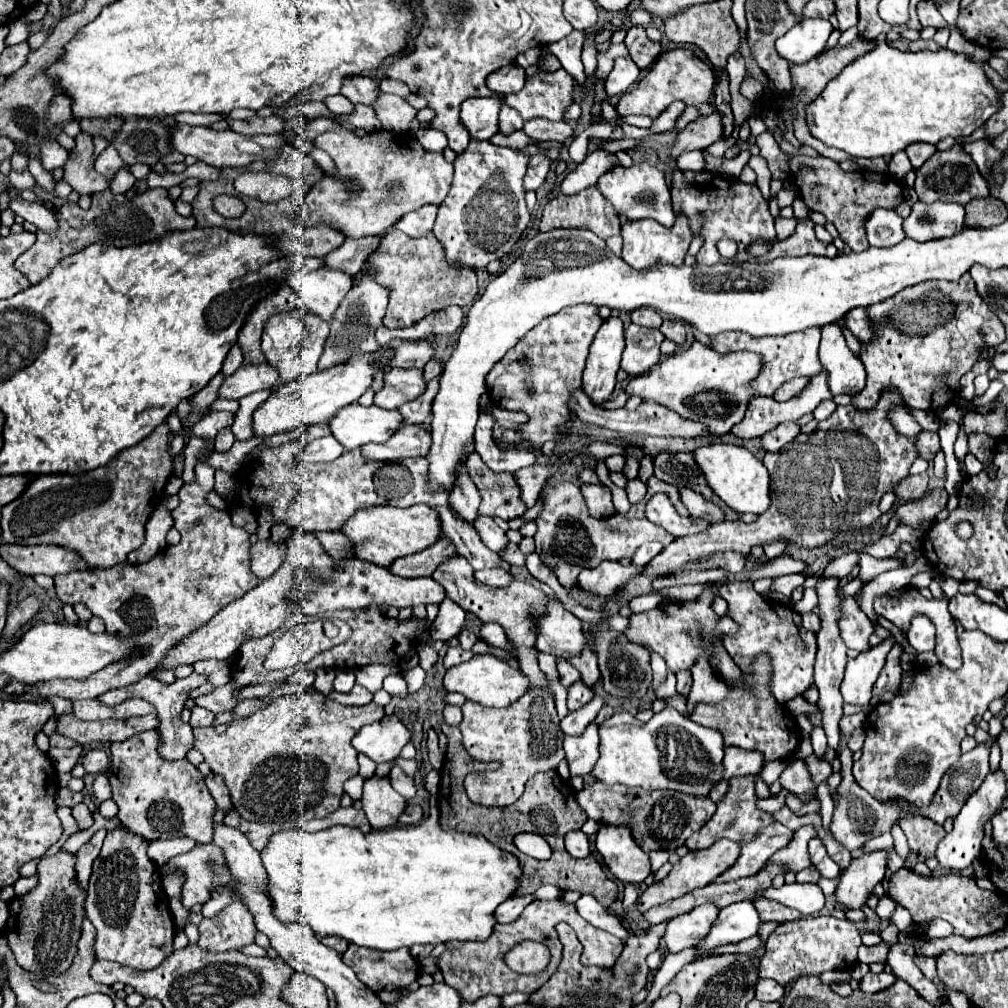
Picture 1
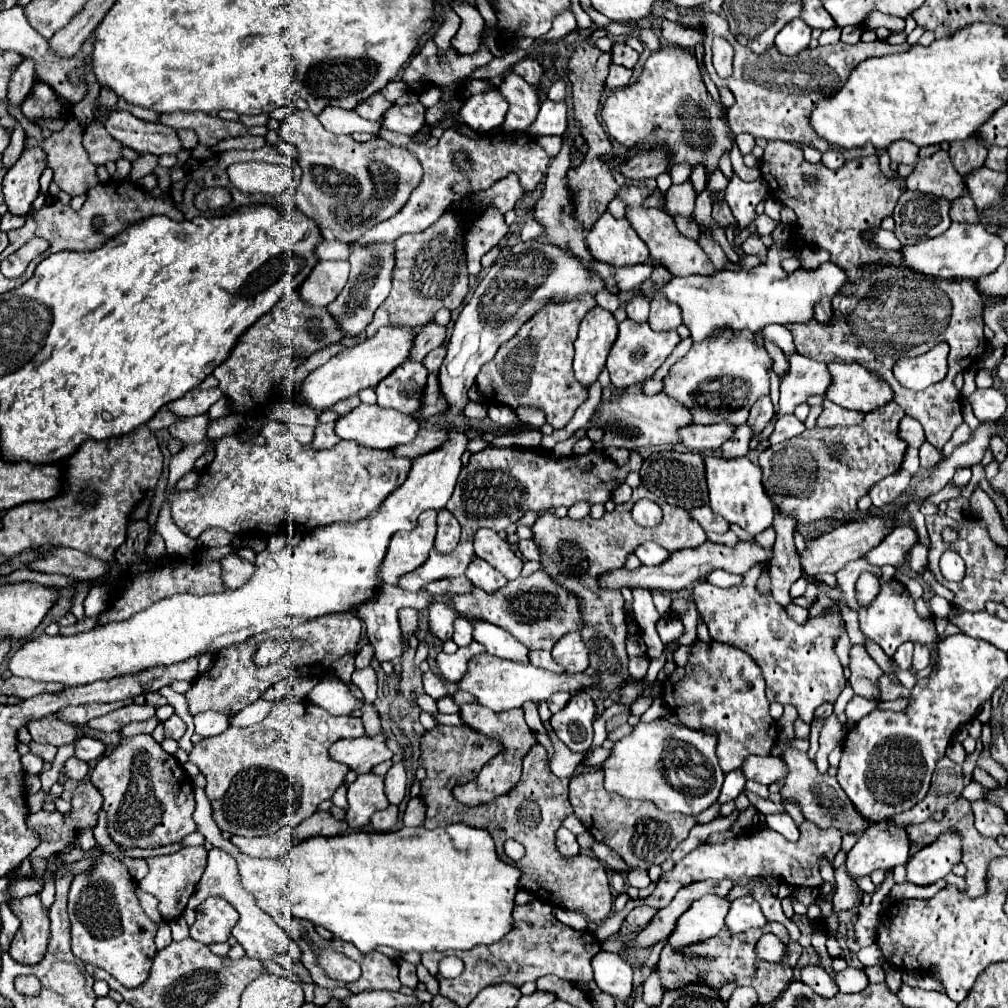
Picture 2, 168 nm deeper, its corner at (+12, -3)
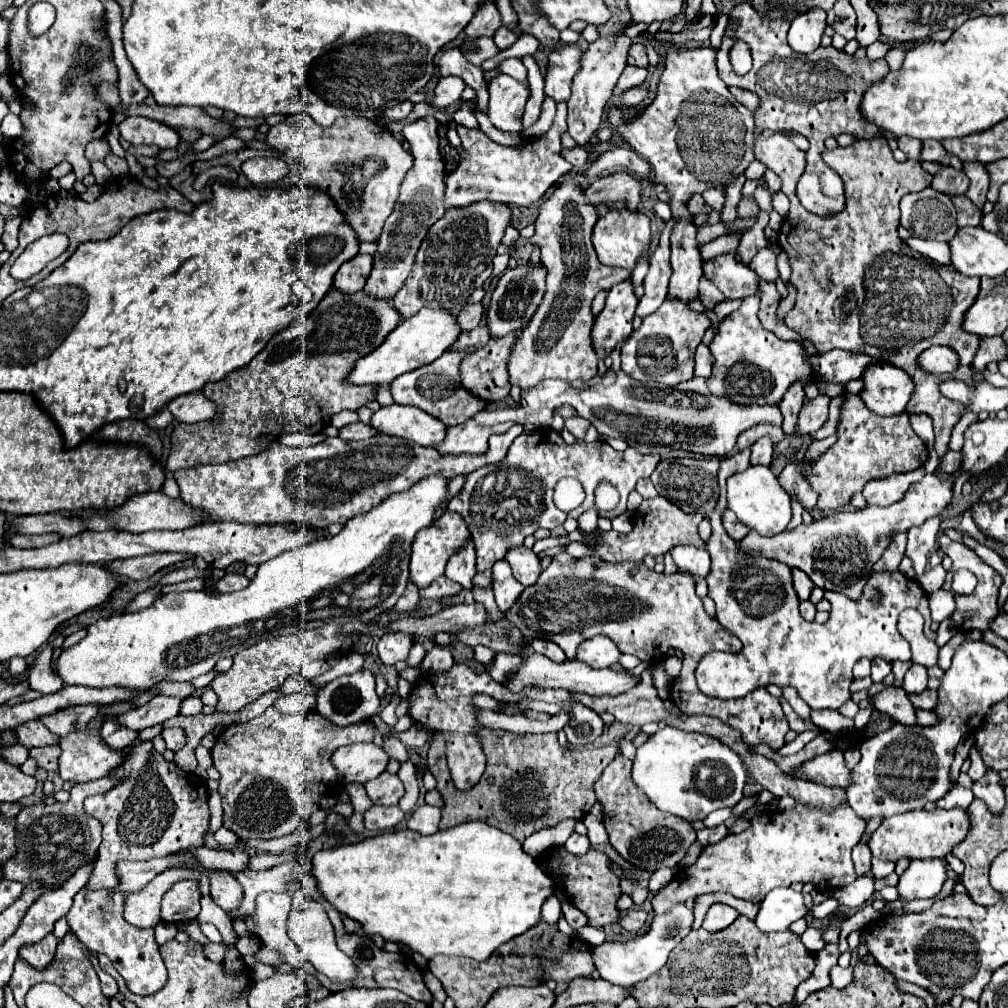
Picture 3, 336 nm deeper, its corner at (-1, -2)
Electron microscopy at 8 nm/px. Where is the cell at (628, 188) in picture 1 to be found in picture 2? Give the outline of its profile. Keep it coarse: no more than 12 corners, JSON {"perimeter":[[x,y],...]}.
{"perimeter":[[624,184],[616,198],[654,260],[672,274],[716,272],[648,192]]}

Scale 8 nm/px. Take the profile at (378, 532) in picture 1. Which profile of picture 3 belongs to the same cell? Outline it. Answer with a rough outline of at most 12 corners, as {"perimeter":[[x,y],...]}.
{"perimeter":[[447,511],[419,531],[411,579],[427,587],[469,539],[463,517]]}

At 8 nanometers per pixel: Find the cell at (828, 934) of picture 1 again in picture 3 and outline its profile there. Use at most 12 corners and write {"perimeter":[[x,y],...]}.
{"perimeter":[[867,843],[853,847],[857,875],[871,869],[871,849]]}

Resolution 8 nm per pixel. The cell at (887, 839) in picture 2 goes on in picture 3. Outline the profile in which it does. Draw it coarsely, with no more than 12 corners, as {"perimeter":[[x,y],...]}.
{"perimeter":[[967,809],[893,815],[873,857],[945,857],[969,833]]}

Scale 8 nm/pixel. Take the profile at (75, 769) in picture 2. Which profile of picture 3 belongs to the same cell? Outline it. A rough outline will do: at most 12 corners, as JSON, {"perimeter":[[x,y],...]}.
{"perimeter":[[103,715],[59,739],[63,781],[89,783],[123,763],[101,739]]}

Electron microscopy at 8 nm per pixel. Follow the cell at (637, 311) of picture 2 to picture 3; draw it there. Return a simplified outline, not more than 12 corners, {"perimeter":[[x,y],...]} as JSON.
{"perimeter":[[665,225],[651,253],[637,315],[655,313],[667,297],[671,277],[669,235]]}

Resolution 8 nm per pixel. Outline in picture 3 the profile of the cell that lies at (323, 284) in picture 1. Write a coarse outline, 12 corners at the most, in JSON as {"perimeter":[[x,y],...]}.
{"perimeter":[[373,255],[343,263],[333,287],[359,291],[373,269]]}

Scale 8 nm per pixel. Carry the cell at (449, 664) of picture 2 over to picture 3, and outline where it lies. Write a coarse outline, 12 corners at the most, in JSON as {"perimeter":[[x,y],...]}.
{"perimeter":[[499,653],[487,669],[497,683],[521,667],[523,657]]}

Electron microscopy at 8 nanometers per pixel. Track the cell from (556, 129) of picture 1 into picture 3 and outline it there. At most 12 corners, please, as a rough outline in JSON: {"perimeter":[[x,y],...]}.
{"perimeter":[[581,147],[565,149],[563,157],[579,169],[587,169],[589,153]]}

